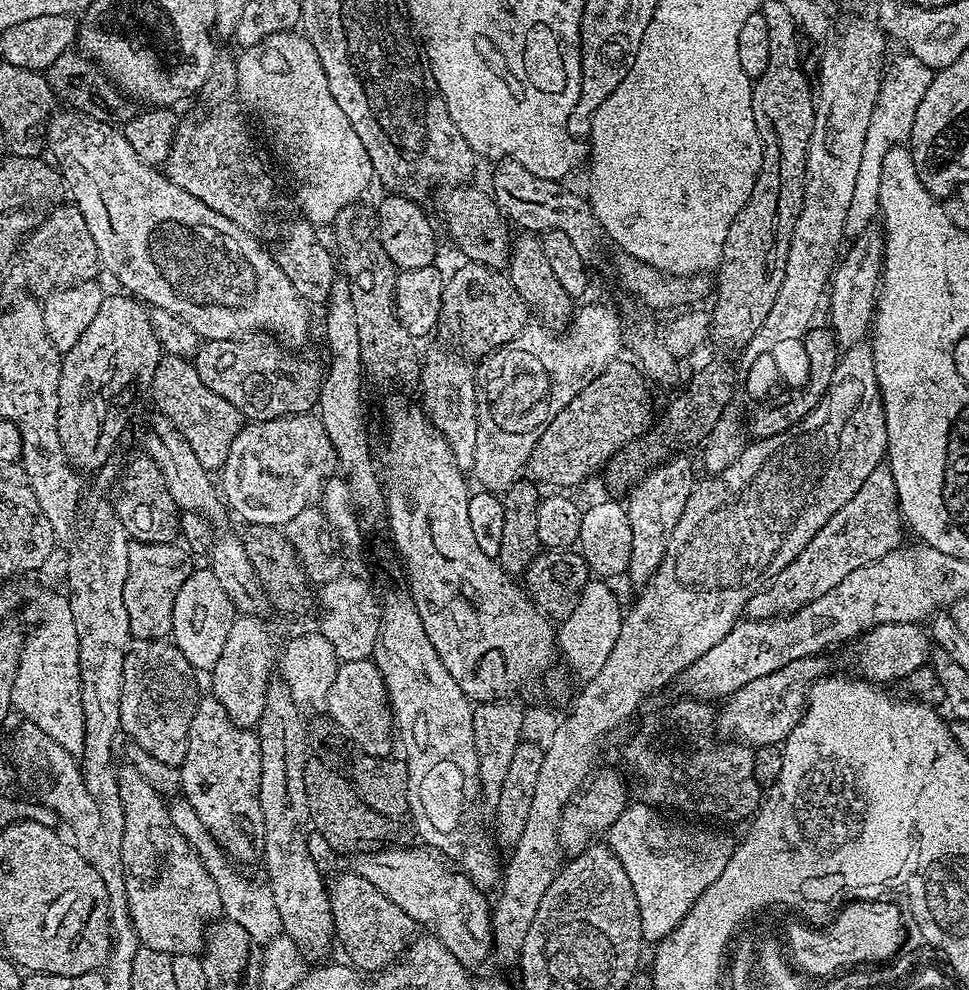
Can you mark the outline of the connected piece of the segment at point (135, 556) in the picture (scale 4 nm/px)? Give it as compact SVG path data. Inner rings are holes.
M129 543L126 566L126 614L130 614L130 630L133 637L141 640L164 638L171 633L174 598L182 590L182 582L194 571L194 563L188 557L189 549L179 543L142 544Z

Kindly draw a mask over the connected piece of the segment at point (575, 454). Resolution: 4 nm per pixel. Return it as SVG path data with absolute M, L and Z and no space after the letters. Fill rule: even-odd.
M617 358L610 366L606 366L606 370L602 370L602 374L598 374L598 378L594 378L594 382L586 386L586 390L579 392L566 406L566 410L562 410L562 414L558 414L558 418L550 422L550 426L546 426L526 465L527 475L533 481L541 485L553 484L556 487L553 489L556 490L572 490L568 488L582 483L596 471L599 473L620 448L649 431L648 423L652 420L652 400L648 397L649 381L632 360L630 362L624 359Z

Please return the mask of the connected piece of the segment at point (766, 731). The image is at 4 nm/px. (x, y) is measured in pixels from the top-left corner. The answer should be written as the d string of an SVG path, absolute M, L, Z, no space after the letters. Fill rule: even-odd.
M823 655L798 658L782 666L782 670L774 670L774 674L766 674L766 678L746 682L746 686L723 701L724 709L721 707L718 712L719 735L729 741L747 742L752 746L783 745L790 730L794 730L797 722L804 717L808 693L812 691L813 684L829 671L824 659Z

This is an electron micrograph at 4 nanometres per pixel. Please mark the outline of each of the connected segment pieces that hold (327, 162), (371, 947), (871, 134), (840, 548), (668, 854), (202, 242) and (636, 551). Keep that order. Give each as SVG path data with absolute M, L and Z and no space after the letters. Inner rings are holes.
M299 31L279 32L278 34L270 34L270 38L266 38L262 42L258 42L258 46L250 46L243 49L236 56L236 65L238 66L238 86L236 87L239 99L244 99L254 111L260 115L262 123L268 127L268 132L272 135L272 144L276 147L278 155L284 159L286 167L292 171L292 180L296 183L296 196L300 199L300 204L304 207L302 212L303 219L307 220L313 226L331 225L337 214L346 206L357 203L361 199L360 196L368 188L368 183L373 183L374 173L372 163L368 157L368 152L362 146L362 138L358 138L358 134L354 130L354 126L350 126L350 118L346 118L346 114L342 114L342 106L338 106L338 102L334 102L334 98L330 94L330 86L326 82L326 70L322 70L322 62L318 62L318 54L314 50L314 46L308 40L307 36Z
M341 871L331 881L330 895L332 897L332 917L336 927L334 936L344 947L347 963L361 973L379 973L381 968L395 964L404 955L410 941L413 939L413 920L406 910L390 900L390 898L374 886L359 871Z
M905 52L889 59L881 77L878 98L875 100L869 129L866 130L865 145L862 146L861 165L858 166L857 180L854 181L853 197L847 211L844 232L847 237L860 236L879 215L878 189L882 180L882 163L886 154L911 139L914 117L922 96L929 89L932 70L921 59ZM873 218L873 220L871 220Z
M887 463L879 464L862 482L862 490L838 510L810 538L806 550L786 566L786 570L778 573L774 579L769 580L766 587L754 598L750 598L746 609L747 619L773 620L776 616L786 616L789 612L796 612L802 606L814 602L814 598L822 598L826 590L838 586L846 574L854 574L862 566L882 558L882 554L890 554L895 548L901 547L906 531L905 521L902 519L900 499L896 493L894 474L889 470Z
M629 803L628 807L618 814L618 818L607 829L606 843L616 857L622 862L635 890L636 901L640 910L640 925L645 941L659 942L665 940L675 928L680 925L682 918L702 898L706 886L710 886L726 870L726 862L734 854L737 837L727 836L716 828L703 828L703 823L683 824L680 820L667 820L651 803Z
M75 110L63 111L53 111L52 115L48 117L46 125L47 155L54 161L70 196L72 192L73 197L71 196L71 199L76 208L82 210L84 225L90 234L90 238L94 238L103 271L105 273L108 271L121 284L119 287L125 293L139 298L147 305L162 310L170 310L170 314L178 314L178 318L190 322L190 326L194 326L196 333L204 340L235 340L241 336L256 334L263 330L289 349L303 349L300 347L307 342L308 327L312 324L312 316L308 313L310 304L299 296L297 290L294 290L294 286L283 273L282 266L277 262L275 255L271 251L268 253L255 240L257 237L253 233L234 222L230 222L230 218L222 218L222 214L218 214L218 210L210 210L210 206L206 206L206 202L198 202L198 198L194 198L194 194L186 194L186 190L182 190L182 186L174 186L174 182L170 182L159 167L142 162L138 158L138 154L134 154L134 146L130 146L130 142L124 137L123 131L117 125L104 124L101 120L95 120L93 116L84 116Z
M675 456L657 464L651 472L636 481L627 493L630 532L634 534L627 575L639 582L647 582L658 570L666 554L670 534L674 534L674 526L678 526L678 518L682 518L682 510L698 483L698 476L692 473L691 462L684 456Z

